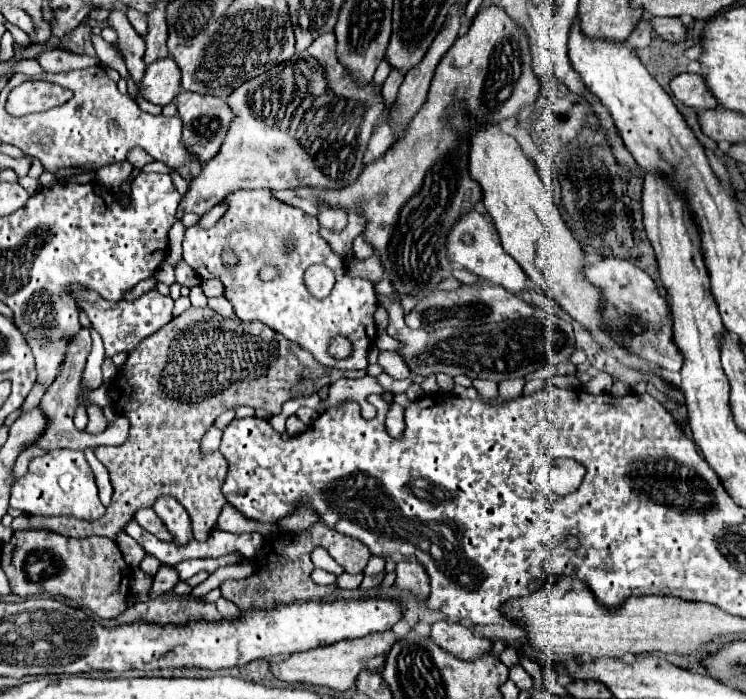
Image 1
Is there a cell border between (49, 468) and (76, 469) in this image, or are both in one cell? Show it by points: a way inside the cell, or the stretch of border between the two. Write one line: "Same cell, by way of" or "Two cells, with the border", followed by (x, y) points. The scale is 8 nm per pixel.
Same cell, by way of (62, 470)

